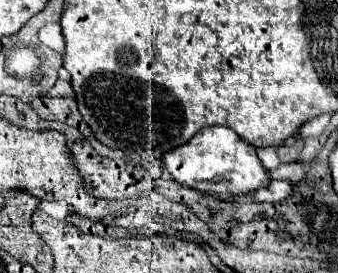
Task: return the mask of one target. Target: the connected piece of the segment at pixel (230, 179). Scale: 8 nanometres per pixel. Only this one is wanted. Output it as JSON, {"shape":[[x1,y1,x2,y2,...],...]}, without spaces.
{"shape":[[207,126,191,142,173,148,163,154,163,166,171,172,173,180,199,190,199,192,215,192,215,194,231,194,233,198,247,196,257,188,269,186,271,178,267,168,261,164,255,148,245,144,233,130,225,126]]}

